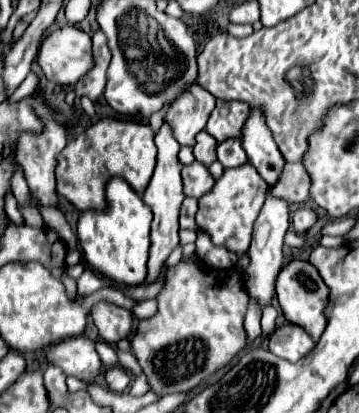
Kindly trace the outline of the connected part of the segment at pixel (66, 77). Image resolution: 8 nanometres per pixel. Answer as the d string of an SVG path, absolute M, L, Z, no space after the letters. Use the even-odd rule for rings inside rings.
M61 27L39 47L39 65L49 81L73 85L95 67L91 37L75 27Z

